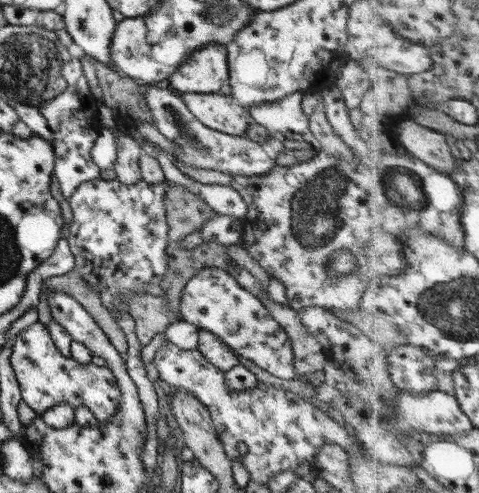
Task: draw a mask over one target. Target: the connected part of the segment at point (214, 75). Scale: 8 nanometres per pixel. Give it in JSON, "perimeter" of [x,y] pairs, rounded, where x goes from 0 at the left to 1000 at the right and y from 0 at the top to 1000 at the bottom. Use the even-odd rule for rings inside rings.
{"perimeter":[[[428,91],[399,108],[390,126],[353,160],[376,189],[457,189],[476,162],[476,103],[470,93]]]}

